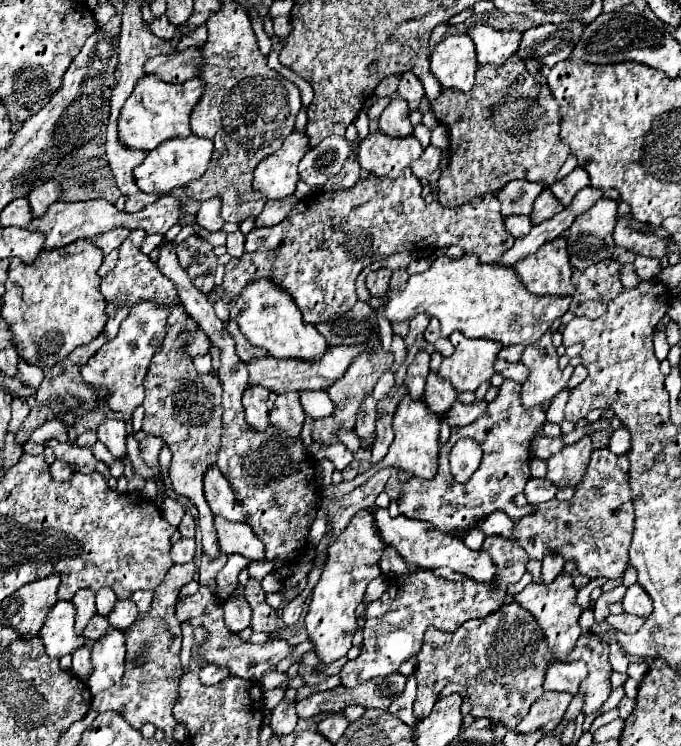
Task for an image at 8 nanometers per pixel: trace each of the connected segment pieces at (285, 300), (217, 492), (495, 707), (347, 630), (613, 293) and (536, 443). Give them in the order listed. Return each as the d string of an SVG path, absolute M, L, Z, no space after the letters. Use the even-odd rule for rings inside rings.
M260 278L244 286L244 292L236 300L228 302L230 318L238 322L240 332L252 346L260 346L274 358L300 358L300 360L320 360L328 350L324 336L312 326L304 324L298 316L300 310L296 302L286 296L284 288L276 288L268 278Z
M216 464L208 468L208 472L204 474L204 494L216 516L224 516L226 520L234 520L234 522L246 522L246 516L240 504L236 502L228 480L216 468Z
M512 602L484 620L468 620L454 634L428 628L424 646L416 658L418 668L414 676L418 682L418 696L414 714L418 718L426 718L432 712L436 696L446 684L458 682L468 688L474 718L486 716L514 730L542 694L544 666L552 660L552 652L548 652L536 618L518 602Z
M364 508L364 512L358 512L340 534L340 540L336 540L336 544L330 544L322 578L312 592L310 610L306 614L306 630L316 646L314 652L322 660L320 666L346 656L346 652L352 648L352 636L356 632L358 620L356 608L364 600L368 582L382 574L380 556L384 548L386 544L384 540L380 540L380 532L376 532L376 520L372 520L372 508Z
M614 258L602 260L586 270L576 270L572 274L572 284L576 292L572 296L570 310L576 316L598 318L606 312L606 304L614 300L622 290L620 264Z
M538 434L538 436L532 440L532 444L530 444L530 454L532 454L534 458L548 460L552 454L560 452L562 446L564 446L564 444L562 444L562 438L548 438L548 436L544 436L544 434Z

